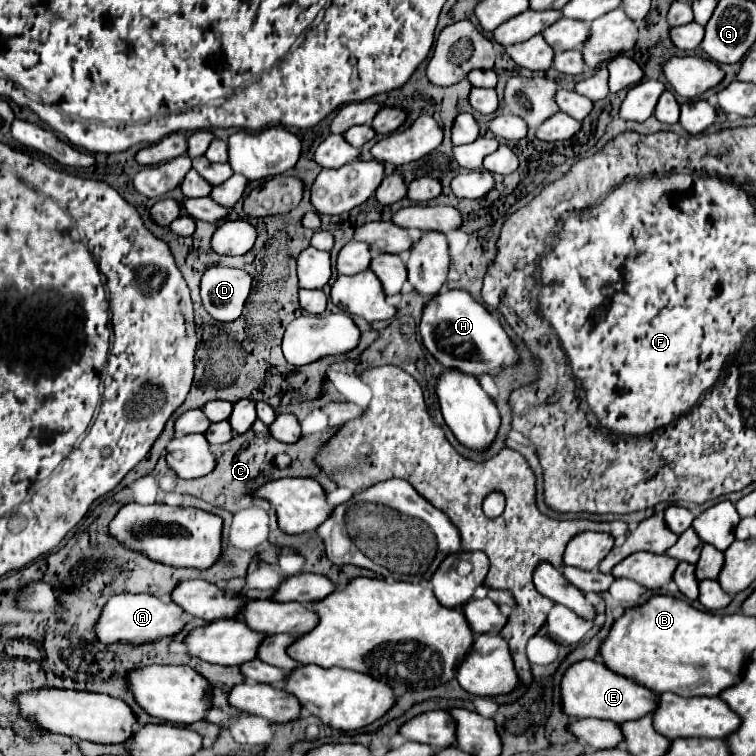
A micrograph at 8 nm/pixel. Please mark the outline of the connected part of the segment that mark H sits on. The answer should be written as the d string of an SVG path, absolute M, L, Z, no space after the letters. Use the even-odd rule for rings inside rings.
M461 289L443 291L423 307L419 333L423 345L443 367L457 367L467 375L495 375L501 367L517 361L515 347L511 345L497 317L493 317L487 307L477 303L467 291Z

